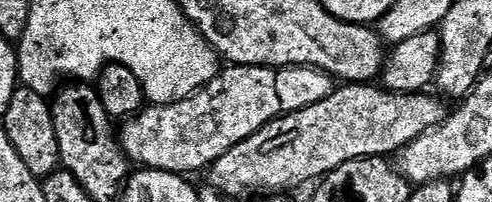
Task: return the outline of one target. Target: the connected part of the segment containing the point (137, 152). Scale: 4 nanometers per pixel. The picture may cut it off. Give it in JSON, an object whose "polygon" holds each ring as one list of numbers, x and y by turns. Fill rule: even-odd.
{"polygon":[[226,66,219,71,216,78,212,78,212,82,208,82,205,88,199,88,198,91,191,94,188,98,184,98,175,104,156,104,153,106,143,107,142,111,136,116,129,117,121,125,120,128,120,147,127,161,136,163,135,165,142,168,155,168,156,170,164,170,165,172,177,172,179,174,191,174,190,172,198,172,209,169,215,160,220,159,224,154,228,154,228,150,232,150,232,146,236,146,240,142,244,142,252,134,256,134,256,130,260,130,268,122,277,120,278,117,286,115,287,112,299,112,301,108,307,108,309,104,320,102,325,96,330,95,336,87,335,81,327,76,324,72,319,72,317,68,248,68,245,66]]}

